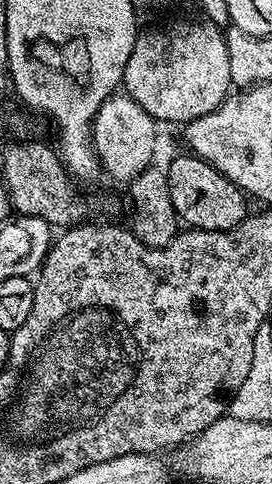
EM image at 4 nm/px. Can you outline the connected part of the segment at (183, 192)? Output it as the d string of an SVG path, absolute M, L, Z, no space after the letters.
M176 156L166 164L166 171L170 202L177 217L183 223L185 220L188 223L185 225L189 229L201 228L211 232L234 230L234 226L241 224L250 214L246 193L237 184L230 182L230 178L226 178L215 166L207 164L199 156Z

